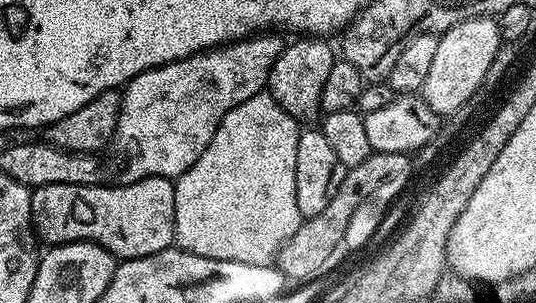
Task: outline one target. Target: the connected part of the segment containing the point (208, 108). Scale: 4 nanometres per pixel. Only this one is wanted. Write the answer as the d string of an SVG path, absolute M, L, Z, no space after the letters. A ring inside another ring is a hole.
M261 33L256 37L239 39L236 43L213 47L174 63L147 69L130 79L121 91L121 112L111 144L111 151L121 162L120 182L134 183L156 175L176 180L178 175L187 173L187 169L203 157L203 149L207 149L211 137L215 137L219 121L223 121L235 105L243 105L243 101L262 94L268 88L271 69L287 45L286 40L277 35L280 34Z

